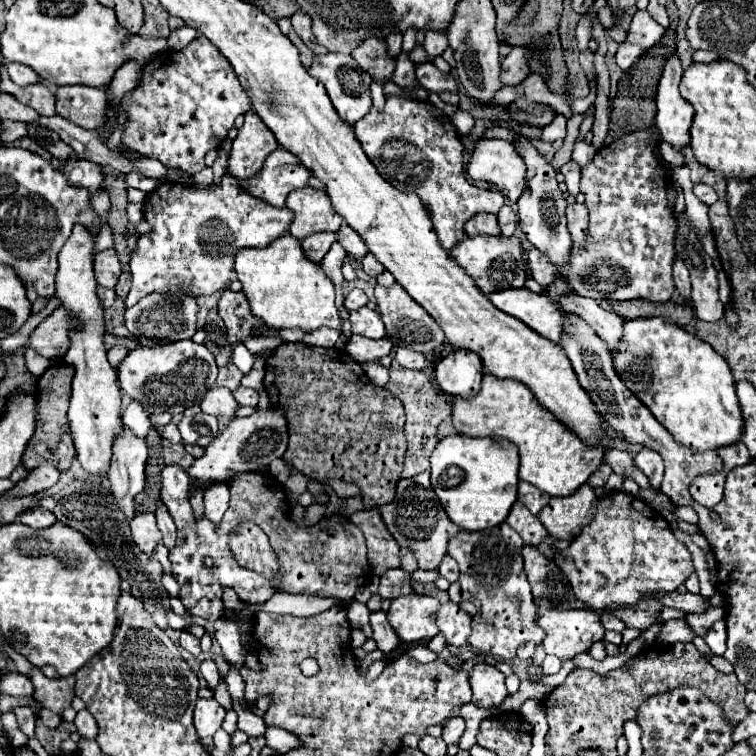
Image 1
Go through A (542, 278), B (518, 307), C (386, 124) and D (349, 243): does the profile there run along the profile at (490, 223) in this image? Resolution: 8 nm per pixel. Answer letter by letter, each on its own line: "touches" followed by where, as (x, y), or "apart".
A: apart
B: apart
C: touches (473, 216)
D: apart

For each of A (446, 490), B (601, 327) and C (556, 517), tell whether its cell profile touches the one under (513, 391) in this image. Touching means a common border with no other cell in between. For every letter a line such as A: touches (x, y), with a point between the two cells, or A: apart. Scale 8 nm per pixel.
A: touches (502, 438)
B: apart
C: touches (570, 494)

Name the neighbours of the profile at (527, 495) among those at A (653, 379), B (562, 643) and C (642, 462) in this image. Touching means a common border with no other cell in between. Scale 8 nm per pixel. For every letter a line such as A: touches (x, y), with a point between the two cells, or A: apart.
A: apart
B: apart
C: apart

